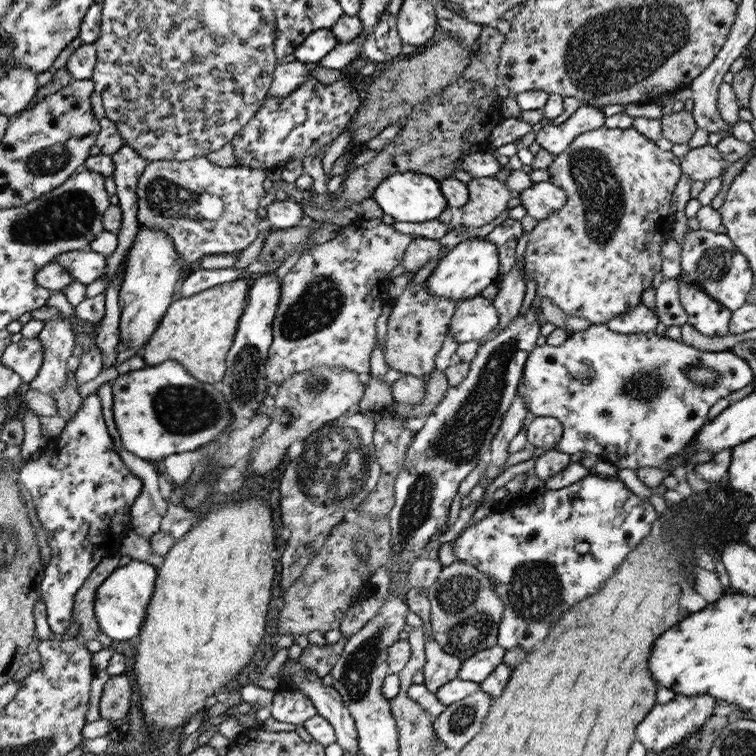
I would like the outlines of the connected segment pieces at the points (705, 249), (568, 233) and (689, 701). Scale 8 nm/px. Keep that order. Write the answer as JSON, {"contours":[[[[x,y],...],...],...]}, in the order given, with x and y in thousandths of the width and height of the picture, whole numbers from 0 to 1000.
{"contours":[[[[926,302],[914,304],[905,312],[901,327],[902,361],[896,366],[897,370],[907,369],[926,377],[942,396],[968,411],[989,399],[997,377],[997,358],[989,343],[974,328],[962,310]]],[[[795,168],[790,172],[780,172],[767,177],[749,196],[747,201],[734,206],[731,214],[722,224],[728,231],[726,239],[749,253],[751,266],[741,279],[721,291],[712,292],[706,303],[700,308],[694,336],[696,360],[701,362],[702,369],[709,372],[709,390],[714,390],[718,397],[728,394],[738,407],[742,407],[749,414],[749,418],[769,418],[779,423],[782,429],[803,427],[811,418],[820,417],[849,401],[849,388],[861,377],[862,368],[865,368],[868,360],[874,358],[876,345],[844,347],[844,341],[847,344],[849,341],[852,344],[862,344],[862,339],[870,339],[870,336],[862,336],[862,333],[868,333],[888,313],[893,284],[892,279],[886,278],[886,272],[889,270],[889,259],[892,259],[892,249],[894,249],[894,243],[897,243],[897,238],[902,233],[898,209],[890,205],[888,200],[877,201],[873,198],[865,188],[861,188],[837,168],[828,169],[828,172],[823,172],[823,169],[810,172],[810,169]]],[[[897,918],[886,929],[868,930],[843,960],[843,979],[847,979],[856,992],[862,992],[865,997],[876,997],[878,992],[899,985],[907,976],[921,971],[921,966],[926,966],[937,955],[937,950],[944,944],[947,927],[942,921],[905,921]]]]}

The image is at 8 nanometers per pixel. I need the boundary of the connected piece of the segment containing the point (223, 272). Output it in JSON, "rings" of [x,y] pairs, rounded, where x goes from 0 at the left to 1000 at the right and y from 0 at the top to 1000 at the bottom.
{"rings":[[[311,352],[299,356],[259,354],[247,360],[243,372],[235,378],[238,394],[249,394],[280,378],[323,366],[323,357],[315,357]]]}

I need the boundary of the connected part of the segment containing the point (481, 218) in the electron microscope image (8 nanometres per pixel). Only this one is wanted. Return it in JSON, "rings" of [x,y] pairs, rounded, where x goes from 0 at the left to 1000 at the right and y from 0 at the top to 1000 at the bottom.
{"rings":[[[627,234],[618,242],[619,269],[611,274],[614,299],[635,302],[643,299],[669,280],[675,250],[656,234]]]}

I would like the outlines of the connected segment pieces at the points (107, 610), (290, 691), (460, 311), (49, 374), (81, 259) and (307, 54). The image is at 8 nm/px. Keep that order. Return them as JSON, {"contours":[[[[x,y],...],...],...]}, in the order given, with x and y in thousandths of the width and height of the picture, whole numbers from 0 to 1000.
{"contours":[[[[176,739],[167,749],[153,750],[153,755],[131,778],[126,798],[126,815],[134,836],[148,847],[181,845],[194,823],[194,804],[204,791],[208,766],[209,754],[204,746]]],[[[385,907],[366,913],[357,934],[358,947],[368,955],[381,955],[381,958],[401,958],[419,946],[410,923]]],[[[638,390],[614,396],[603,402],[593,439],[607,455],[628,450],[638,452],[659,431],[659,411],[652,397]]],[[[94,422],[58,423],[58,437],[50,442],[60,464],[58,476],[38,513],[65,522],[85,516],[90,474],[97,470],[103,446]]],[[[116,329],[79,333],[71,345],[90,357],[95,370],[111,377],[127,373],[140,357],[140,340]]],[[[425,37],[413,41],[389,66],[390,79],[407,86],[423,83],[423,79],[446,58],[438,38]]]]}

